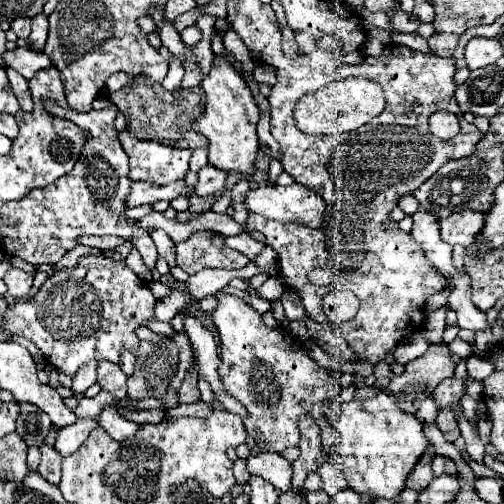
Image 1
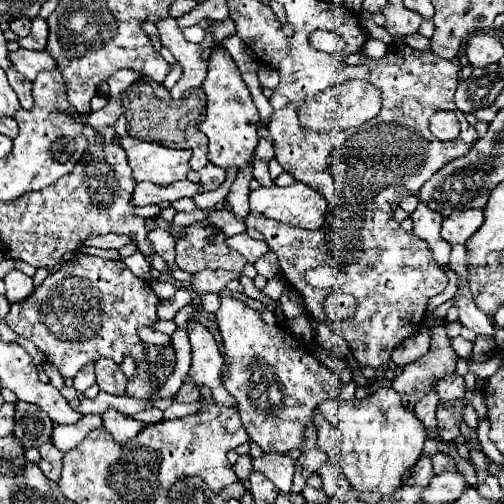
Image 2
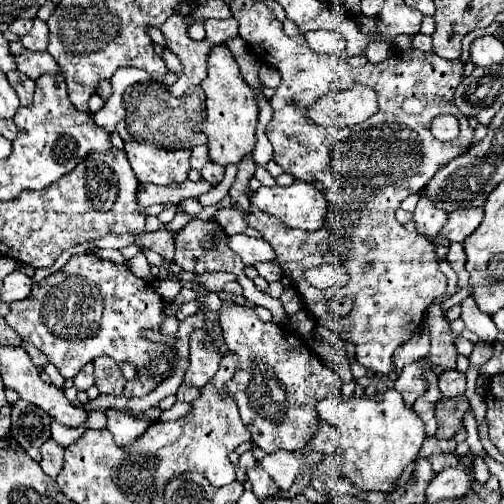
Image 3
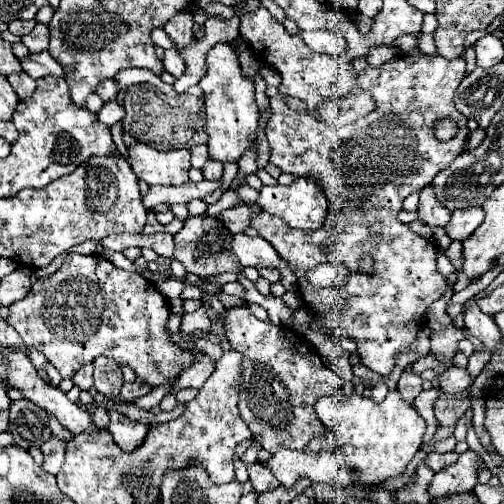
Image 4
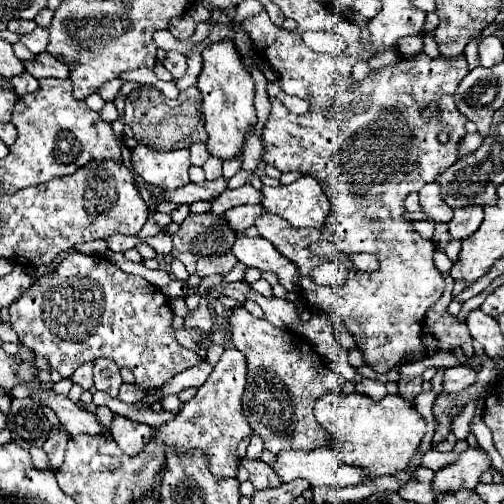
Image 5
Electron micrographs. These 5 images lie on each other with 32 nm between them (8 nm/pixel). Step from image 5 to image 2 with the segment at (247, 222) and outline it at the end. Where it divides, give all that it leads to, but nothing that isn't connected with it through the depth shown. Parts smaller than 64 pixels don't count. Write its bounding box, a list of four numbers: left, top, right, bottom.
[202,210,246,236]

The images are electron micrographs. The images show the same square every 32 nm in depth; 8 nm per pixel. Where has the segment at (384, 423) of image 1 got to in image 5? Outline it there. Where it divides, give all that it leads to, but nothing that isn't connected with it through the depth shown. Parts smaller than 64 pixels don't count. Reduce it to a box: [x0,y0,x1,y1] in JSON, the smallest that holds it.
[314,392,426,476]

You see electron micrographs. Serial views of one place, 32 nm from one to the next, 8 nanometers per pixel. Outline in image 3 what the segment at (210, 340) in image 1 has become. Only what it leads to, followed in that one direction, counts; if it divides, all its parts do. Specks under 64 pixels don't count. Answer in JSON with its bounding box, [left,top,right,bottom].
[182,330,220,388]

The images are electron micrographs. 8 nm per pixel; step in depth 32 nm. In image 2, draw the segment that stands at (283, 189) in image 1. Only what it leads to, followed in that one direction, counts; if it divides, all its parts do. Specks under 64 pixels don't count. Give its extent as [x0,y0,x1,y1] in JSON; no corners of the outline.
[250,182,326,230]

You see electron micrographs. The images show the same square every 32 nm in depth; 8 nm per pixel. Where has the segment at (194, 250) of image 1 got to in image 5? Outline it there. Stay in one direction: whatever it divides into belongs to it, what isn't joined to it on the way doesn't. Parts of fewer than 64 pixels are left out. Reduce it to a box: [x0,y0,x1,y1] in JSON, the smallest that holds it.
[172,212,238,278]

